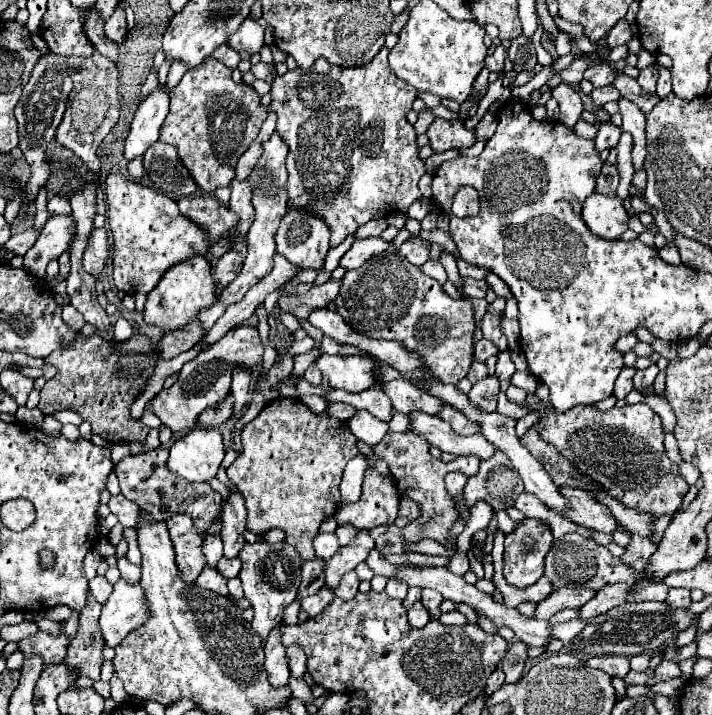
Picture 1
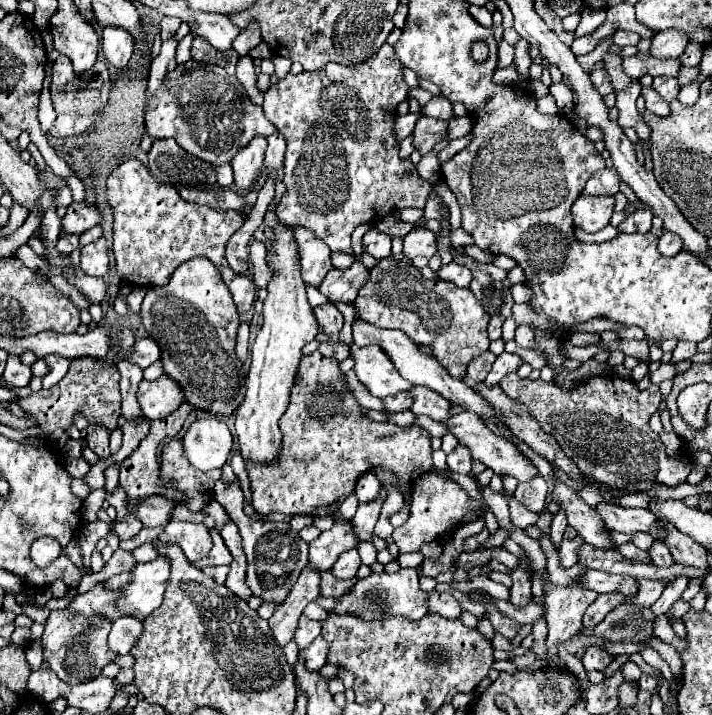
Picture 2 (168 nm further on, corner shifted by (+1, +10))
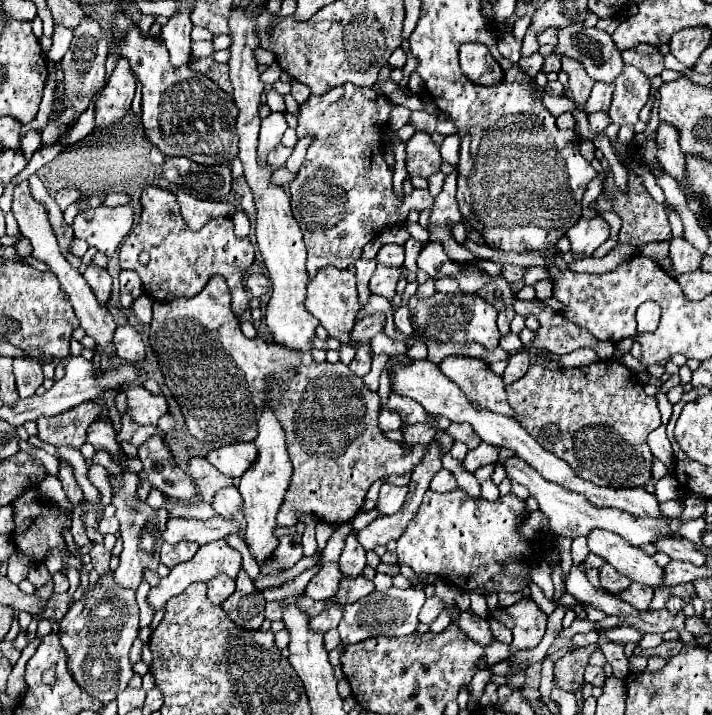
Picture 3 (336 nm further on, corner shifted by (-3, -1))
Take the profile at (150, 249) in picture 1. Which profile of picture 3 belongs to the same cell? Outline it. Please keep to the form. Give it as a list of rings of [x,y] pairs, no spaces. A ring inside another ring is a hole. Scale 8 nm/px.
[[[144,186],[138,204],[138,222],[126,234],[120,248],[120,268],[138,272],[144,284],[144,292],[160,302],[170,302],[180,296],[194,296],[204,288],[210,276],[220,274],[228,280],[232,310],[238,318],[242,318],[250,302],[250,294],[244,286],[244,276],[250,272],[250,266],[254,262],[254,246],[250,238],[238,238],[234,234],[232,218],[210,220],[202,230],[192,232],[182,220],[176,196],[168,190],[162,190],[160,186]],[[142,250],[150,254],[150,262],[146,266],[138,262]]]

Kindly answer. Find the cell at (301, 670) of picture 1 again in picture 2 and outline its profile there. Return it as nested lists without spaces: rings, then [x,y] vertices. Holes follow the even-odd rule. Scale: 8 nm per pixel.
[[[300,617],[300,625],[298,625],[298,631],[294,635],[296,643],[298,643],[298,649],[306,649],[322,631],[322,623],[320,621],[312,621],[308,617]]]

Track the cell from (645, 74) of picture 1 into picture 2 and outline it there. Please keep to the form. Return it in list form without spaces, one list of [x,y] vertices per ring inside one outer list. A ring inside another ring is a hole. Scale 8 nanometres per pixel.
[[[666,29],[666,33],[656,33],[652,39],[650,53],[658,59],[680,57],[686,49],[686,33],[678,33],[678,29]]]

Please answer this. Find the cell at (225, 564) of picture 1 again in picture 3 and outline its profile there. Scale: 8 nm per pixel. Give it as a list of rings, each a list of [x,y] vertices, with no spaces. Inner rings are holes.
[[[216,540],[216,542],[208,542],[204,546],[200,546],[200,550],[196,552],[194,560],[188,560],[188,562],[182,562],[182,564],[176,564],[170,574],[166,578],[160,578],[158,586],[152,586],[150,588],[150,594],[148,594],[148,604],[154,612],[162,610],[164,604],[172,598],[172,596],[178,596],[182,594],[192,582],[206,582],[206,580],[212,580],[216,574],[228,574],[230,578],[236,578],[238,570],[242,566],[242,556],[238,550],[230,548],[224,540]]]

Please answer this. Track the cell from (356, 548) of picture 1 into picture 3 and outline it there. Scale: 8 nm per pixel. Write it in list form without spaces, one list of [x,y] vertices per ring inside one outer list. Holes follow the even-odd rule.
[[[382,484],[380,494],[378,494],[378,502],[376,502],[376,510],[380,516],[392,516],[400,510],[404,498],[406,498],[408,486],[392,486],[392,484]]]

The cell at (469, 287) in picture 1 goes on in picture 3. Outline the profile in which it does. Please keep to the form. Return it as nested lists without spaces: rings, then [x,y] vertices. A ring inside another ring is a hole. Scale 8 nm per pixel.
[[[438,278],[438,280],[436,280],[436,292],[444,292],[444,294],[460,292],[458,280],[454,280],[454,278]]]

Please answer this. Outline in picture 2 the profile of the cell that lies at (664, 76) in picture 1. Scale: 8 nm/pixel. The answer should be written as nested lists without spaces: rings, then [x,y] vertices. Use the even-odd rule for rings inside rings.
[[[654,77],[654,85],[652,85],[668,103],[674,101],[678,97],[678,91],[680,91],[680,85],[678,85],[678,79],[674,77]]]

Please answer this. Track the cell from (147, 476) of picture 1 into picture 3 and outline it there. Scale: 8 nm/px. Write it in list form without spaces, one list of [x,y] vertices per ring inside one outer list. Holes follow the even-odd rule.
[[[192,456],[188,460],[186,472],[194,480],[194,484],[198,484],[198,498],[208,504],[212,504],[218,490],[234,484],[232,478],[222,476],[216,468],[210,468],[210,464],[206,464],[206,458],[200,458],[200,456]]]

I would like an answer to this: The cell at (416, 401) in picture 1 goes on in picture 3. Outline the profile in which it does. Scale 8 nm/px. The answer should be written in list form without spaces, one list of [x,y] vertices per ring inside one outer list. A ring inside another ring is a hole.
[[[382,410],[382,412],[380,412],[380,428],[382,428],[382,432],[400,430],[400,428],[402,428],[402,418],[400,418],[400,414],[394,412],[394,410]]]

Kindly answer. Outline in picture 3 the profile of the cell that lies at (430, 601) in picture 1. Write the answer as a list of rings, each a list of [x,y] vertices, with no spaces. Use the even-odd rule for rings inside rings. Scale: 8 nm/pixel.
[[[460,612],[458,616],[456,616],[456,624],[458,624],[458,628],[466,634],[466,636],[470,636],[472,640],[476,640],[476,642],[480,642],[482,646],[486,646],[486,644],[490,644],[490,640],[492,640],[492,632],[490,632],[490,626],[488,626],[488,622],[484,620],[484,618],[480,618],[480,616],[476,616],[474,612]]]

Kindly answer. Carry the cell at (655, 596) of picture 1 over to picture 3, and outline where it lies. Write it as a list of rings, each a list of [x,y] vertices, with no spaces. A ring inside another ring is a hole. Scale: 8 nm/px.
[[[596,646],[590,648],[576,648],[568,654],[564,654],[556,666],[554,666],[554,678],[556,684],[566,690],[566,692],[574,692],[578,686],[584,684],[584,668],[588,666],[588,658],[590,654],[596,650]]]

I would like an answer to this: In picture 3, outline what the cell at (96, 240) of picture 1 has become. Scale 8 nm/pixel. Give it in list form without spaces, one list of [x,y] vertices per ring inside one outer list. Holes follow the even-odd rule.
[[[90,262],[86,272],[84,272],[84,278],[90,284],[92,292],[96,294],[96,298],[100,300],[100,304],[106,304],[106,300],[110,296],[110,290],[112,290],[112,278],[110,278],[108,270],[98,268],[94,262]]]

